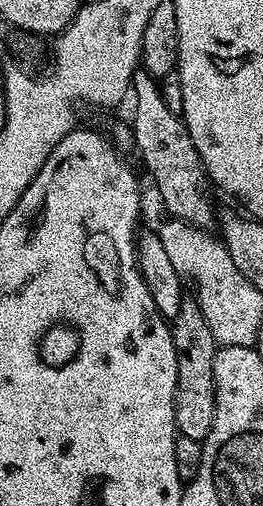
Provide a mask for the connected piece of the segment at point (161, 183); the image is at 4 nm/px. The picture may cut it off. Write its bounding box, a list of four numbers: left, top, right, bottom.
[133,69,216,228]

